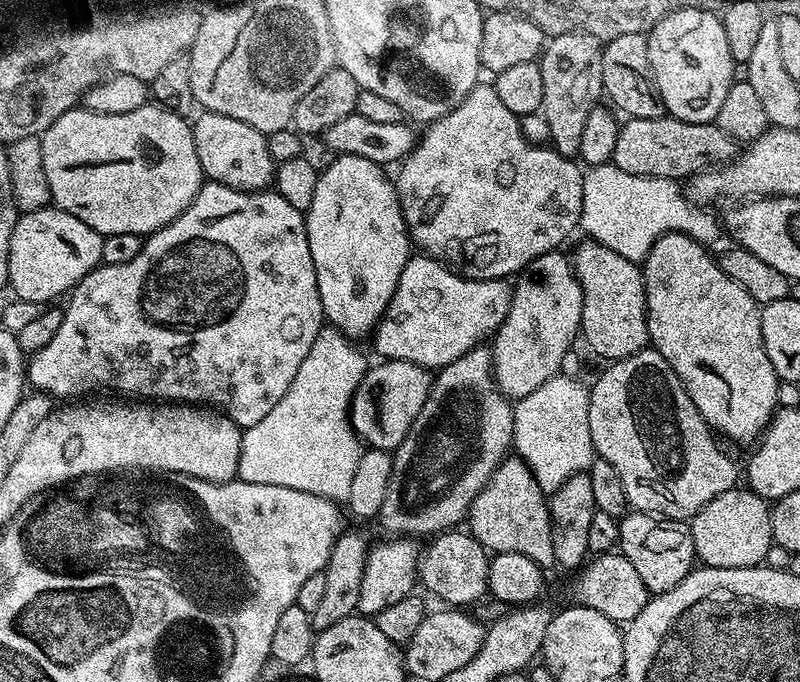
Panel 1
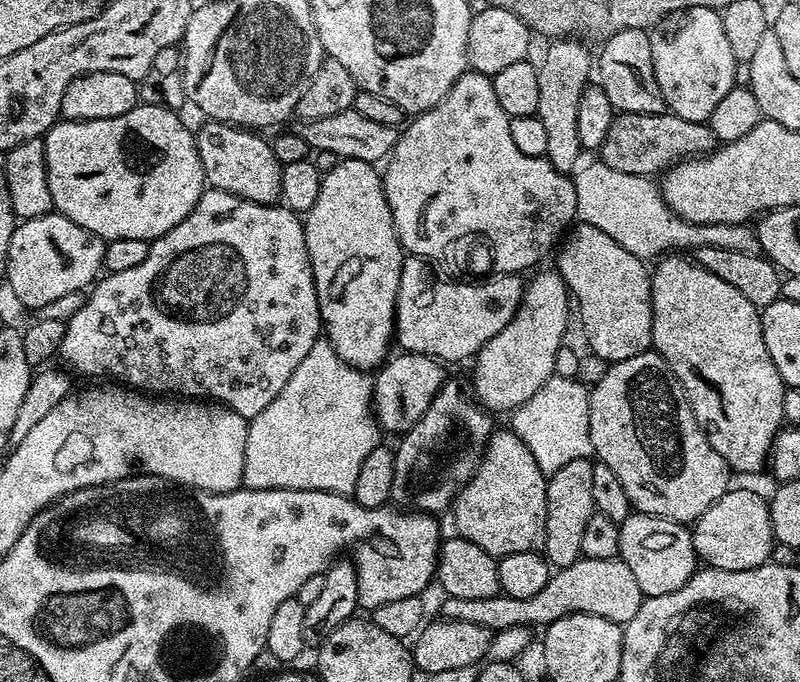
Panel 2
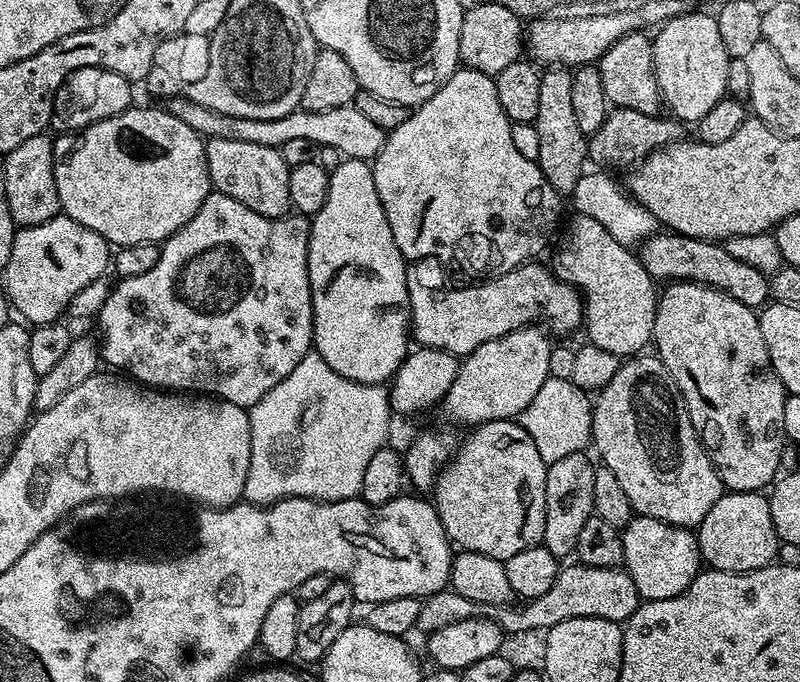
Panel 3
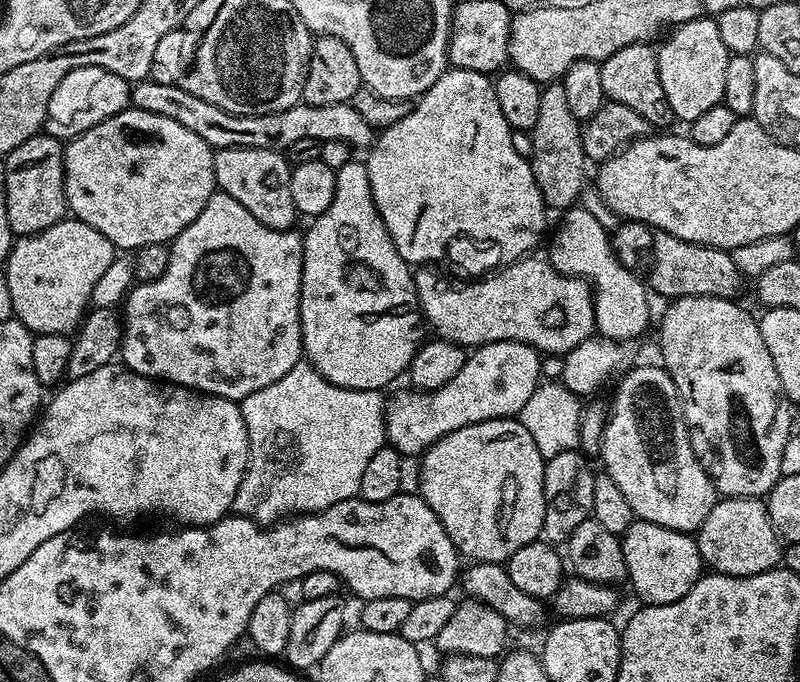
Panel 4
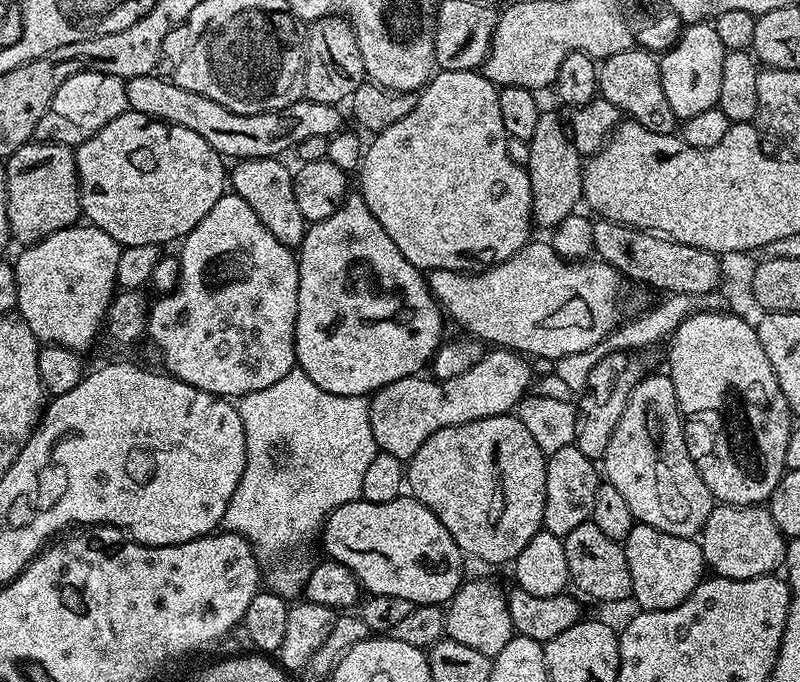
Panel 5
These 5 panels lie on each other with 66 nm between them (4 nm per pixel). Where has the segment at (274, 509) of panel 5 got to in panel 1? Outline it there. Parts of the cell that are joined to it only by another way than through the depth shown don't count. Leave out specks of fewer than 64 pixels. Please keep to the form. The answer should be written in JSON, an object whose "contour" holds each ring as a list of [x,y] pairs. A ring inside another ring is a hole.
{"contour":[[[321,328],[310,354],[302,358],[290,390],[282,394],[282,402],[254,426],[243,429],[239,479],[262,482],[270,486],[290,486],[328,500],[347,501],[354,470],[362,451],[362,441],[352,428],[352,399],[368,372],[367,360],[353,341],[337,328]]]}

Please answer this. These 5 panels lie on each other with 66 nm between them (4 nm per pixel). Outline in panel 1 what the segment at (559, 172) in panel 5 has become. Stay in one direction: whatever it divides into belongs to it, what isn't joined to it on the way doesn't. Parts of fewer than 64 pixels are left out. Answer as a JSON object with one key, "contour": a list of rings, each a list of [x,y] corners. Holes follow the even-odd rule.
{"contour":[[[571,32],[558,34],[545,43],[538,57],[542,70],[542,106],[544,124],[548,127],[551,147],[563,156],[579,157],[582,146],[582,129],[586,114],[602,100],[602,41],[594,34]]]}

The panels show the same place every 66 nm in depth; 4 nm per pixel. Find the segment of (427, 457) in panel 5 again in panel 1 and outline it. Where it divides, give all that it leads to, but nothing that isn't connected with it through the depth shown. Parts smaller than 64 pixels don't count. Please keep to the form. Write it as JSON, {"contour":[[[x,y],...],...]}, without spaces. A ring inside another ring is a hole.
{"contour":[[[515,454],[509,455],[497,466],[492,477],[486,482],[486,486],[478,494],[478,498],[474,498],[466,517],[466,524],[472,537],[483,548],[487,548],[489,553],[526,554],[526,558],[534,558],[534,562],[538,562],[540,568],[551,570],[557,567],[552,545],[552,514],[549,501],[546,499],[546,493],[538,486],[532,471]]]}

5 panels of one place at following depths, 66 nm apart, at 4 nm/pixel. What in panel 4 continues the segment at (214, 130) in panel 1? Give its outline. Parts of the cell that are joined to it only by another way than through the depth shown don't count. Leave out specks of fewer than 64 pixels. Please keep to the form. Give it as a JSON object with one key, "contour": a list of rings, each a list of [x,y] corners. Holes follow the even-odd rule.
{"contour":[[[218,148],[214,152],[214,174],[219,191],[230,194],[234,202],[242,202],[262,226],[270,226],[274,230],[289,231],[298,220],[294,206],[294,197],[290,194],[290,178],[292,168],[288,164],[289,157],[274,150],[258,150],[257,148]]]}

